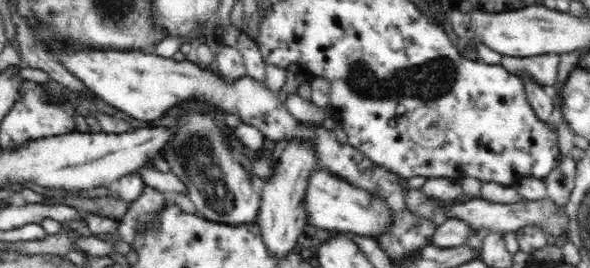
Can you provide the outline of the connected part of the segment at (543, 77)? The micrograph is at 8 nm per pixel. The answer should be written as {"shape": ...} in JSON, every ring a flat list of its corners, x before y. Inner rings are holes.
{"shape":[[543,53,522,58,502,55,500,63,508,72,516,76,528,75,531,79,536,79,539,85,552,90,558,78,560,54]]}

